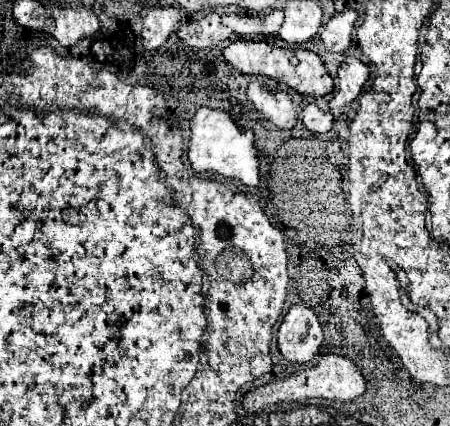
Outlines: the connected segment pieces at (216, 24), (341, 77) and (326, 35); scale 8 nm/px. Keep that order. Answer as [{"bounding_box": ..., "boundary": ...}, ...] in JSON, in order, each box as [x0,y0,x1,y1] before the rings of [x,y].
[{"bounding_box":[178,13,234,50],"boundary":[[[210,13],[202,19],[190,21],[178,29],[178,37],[188,46],[202,50],[214,46],[222,41],[231,40],[234,33],[221,23],[218,13]]]},{"bounding_box":[330,57,368,109],"boundary":[[[346,57],[344,63],[338,67],[338,89],[330,99],[330,109],[338,109],[352,103],[360,95],[368,77],[368,65],[364,65],[356,57]]]},{"bounding_box":[320,9,358,53],"boundary":[[[346,9],[332,17],[320,31],[320,39],[332,53],[344,53],[352,43],[352,33],[356,25],[358,13],[354,9]]]}]

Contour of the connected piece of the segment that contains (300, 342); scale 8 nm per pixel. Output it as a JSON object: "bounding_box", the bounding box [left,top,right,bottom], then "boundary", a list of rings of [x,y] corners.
{"bounding_box":[278,305,322,363],"boundary":[[[292,305],[278,331],[278,349],[290,363],[308,363],[322,343],[322,327],[312,309]]]}

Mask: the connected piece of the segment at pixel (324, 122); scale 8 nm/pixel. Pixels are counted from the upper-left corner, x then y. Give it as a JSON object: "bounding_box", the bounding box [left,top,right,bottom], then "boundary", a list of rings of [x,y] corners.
{"bounding_box":[302,103,332,133],"boundary":[[[310,103],[306,109],[304,109],[304,115],[302,115],[302,123],[308,131],[312,133],[328,133],[332,129],[332,113],[328,111],[322,111],[318,105]]]}

